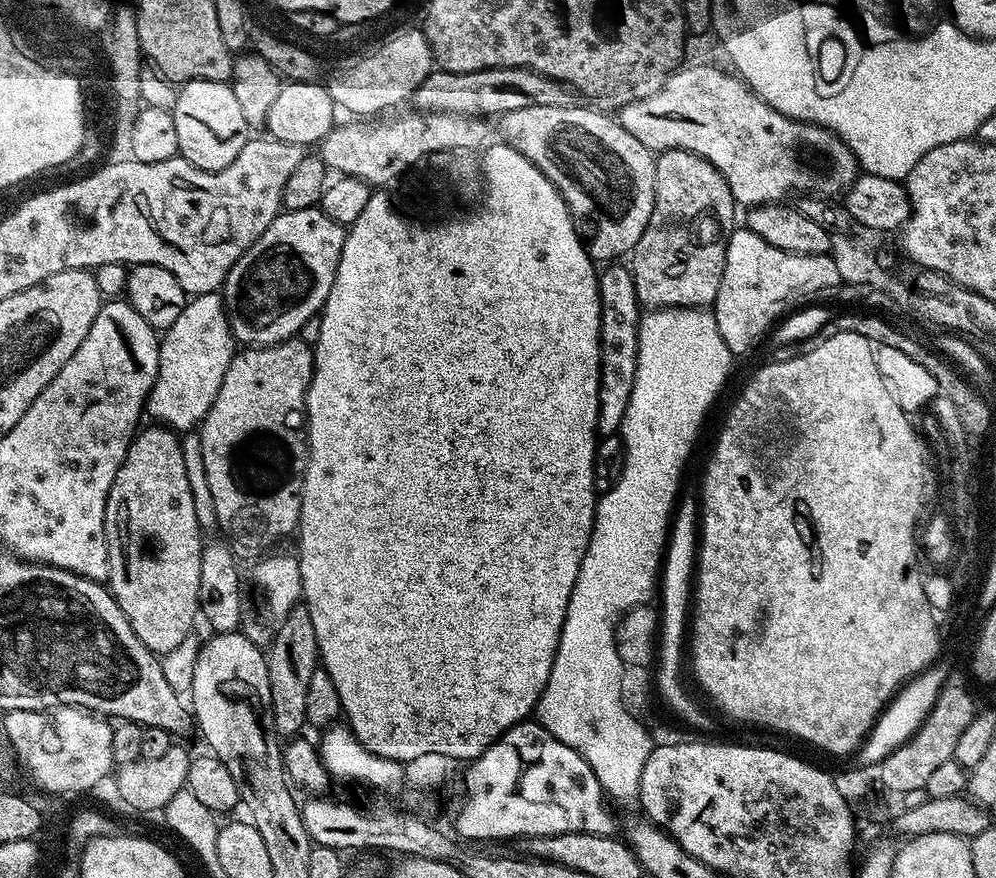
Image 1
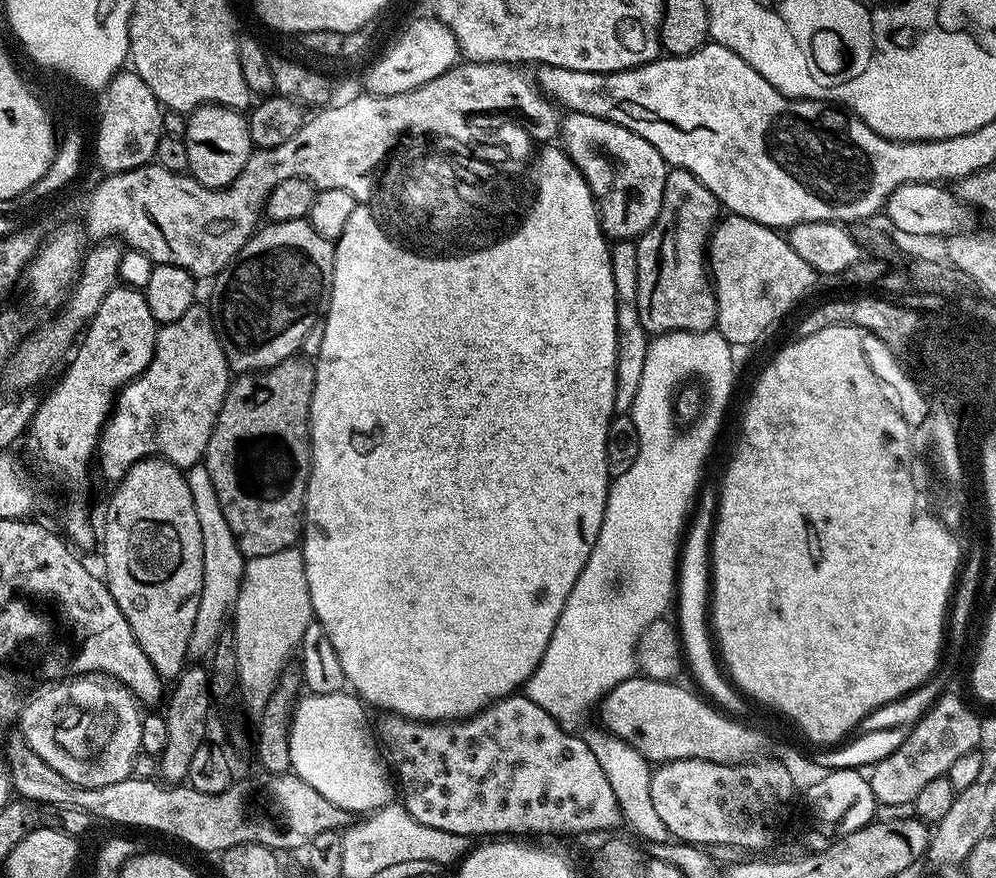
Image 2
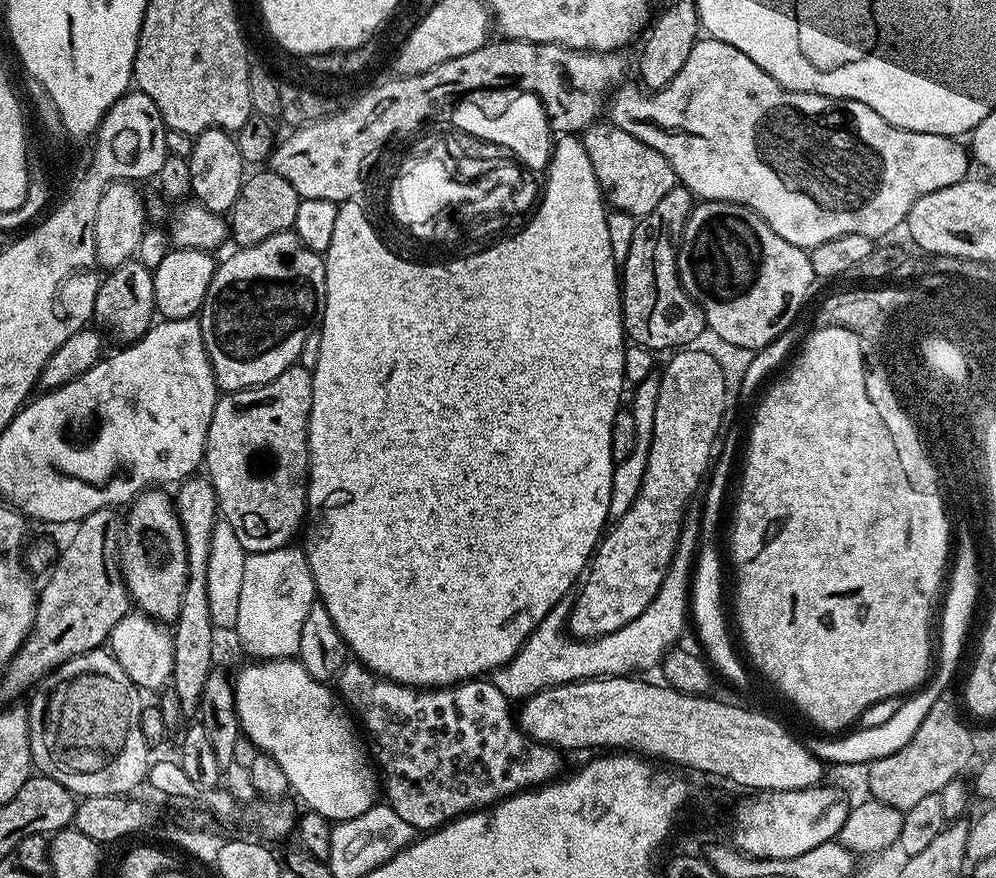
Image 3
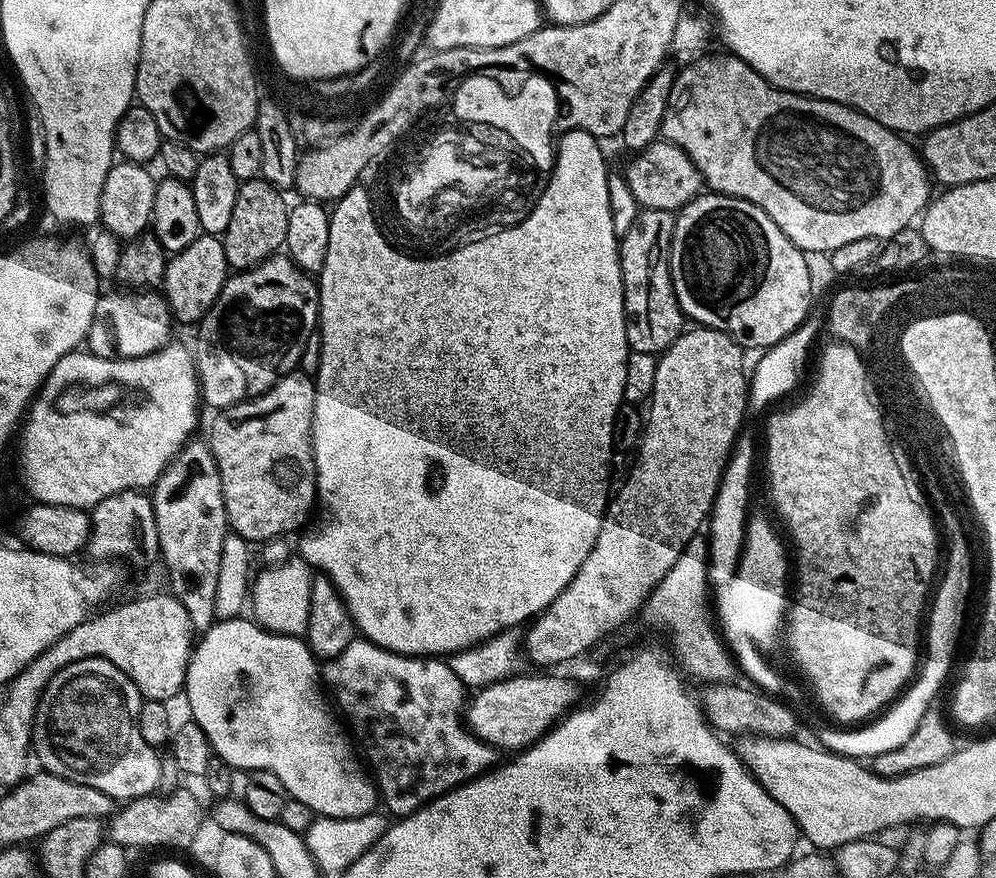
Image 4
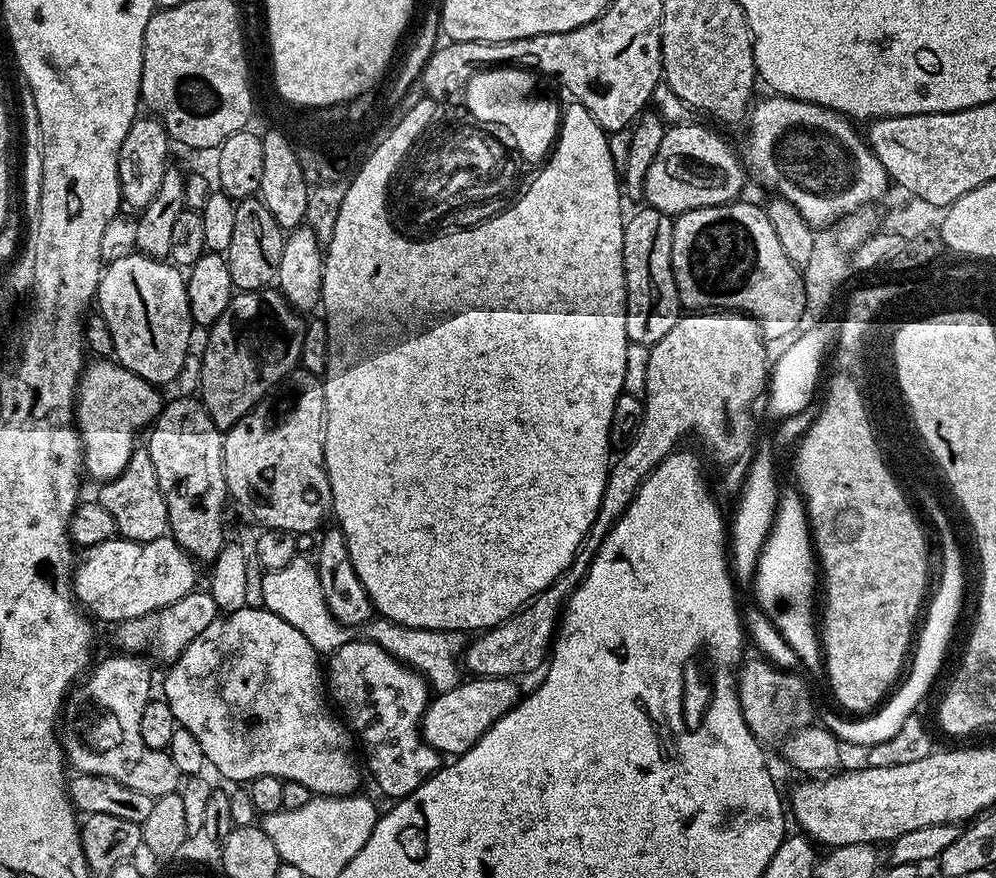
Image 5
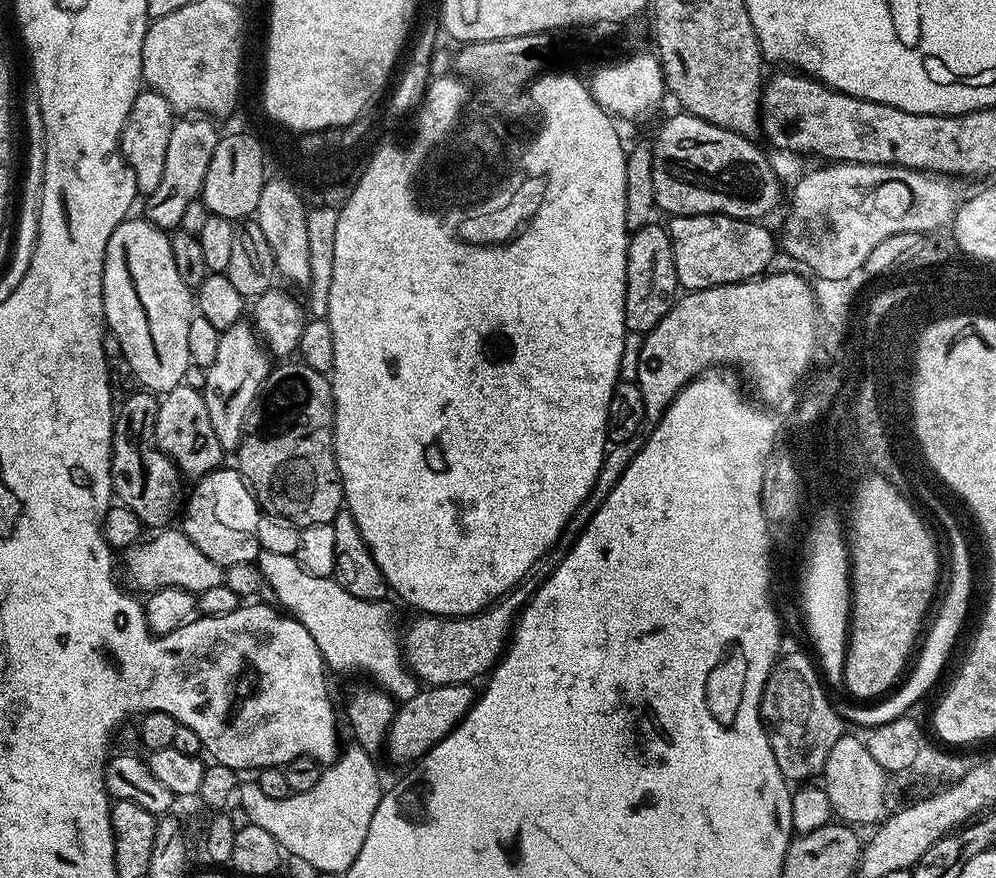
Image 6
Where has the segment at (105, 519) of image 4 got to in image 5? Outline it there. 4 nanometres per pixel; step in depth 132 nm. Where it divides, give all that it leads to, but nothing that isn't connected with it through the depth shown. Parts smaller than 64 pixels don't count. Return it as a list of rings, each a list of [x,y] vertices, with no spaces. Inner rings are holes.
[[[137,447],[122,474],[103,481],[99,488],[100,493],[95,493],[94,498],[99,504],[106,506],[106,510],[110,510],[117,533],[123,539],[154,542],[154,538],[169,535],[166,498],[162,494],[162,486],[158,486],[158,470],[154,470],[154,462],[150,462],[147,447]]]

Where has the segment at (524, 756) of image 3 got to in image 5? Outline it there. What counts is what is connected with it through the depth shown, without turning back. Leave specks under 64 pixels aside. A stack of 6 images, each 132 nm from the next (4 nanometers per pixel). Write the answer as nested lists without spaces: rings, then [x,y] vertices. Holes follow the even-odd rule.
[[[349,638],[327,660],[327,695],[338,712],[340,707],[339,715],[354,733],[359,747],[360,744],[364,747],[362,760],[367,775],[369,772],[376,779],[377,786],[392,796],[393,801],[418,790],[418,786],[442,766],[441,753],[424,741],[421,732],[424,711],[428,709],[430,699],[430,689],[423,676],[367,638]]]

